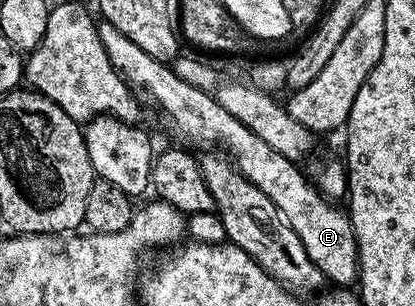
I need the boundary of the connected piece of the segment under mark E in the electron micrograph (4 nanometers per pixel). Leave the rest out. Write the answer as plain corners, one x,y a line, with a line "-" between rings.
100,21
98,27
101,44
105,44
105,52
115,66
116,72
122,74
136,91
144,90
163,109
164,116
179,133
179,138
183,141
180,143
191,148
219,148
219,145
223,145
222,149
237,169
249,181
257,184
257,188
261,188
261,192
265,192
269,200
273,200
289,228
293,228
301,244
305,244
309,260
317,264
324,279
339,288
350,287
356,281
359,272
359,247
355,244
350,213
324,197
318,185
311,183
310,186
296,163
281,156
281,152
276,152
274,148
269,148
269,144
265,144
261,136
245,128
245,124
241,124
237,116
229,116
229,112
225,112
225,108
221,108
221,104
217,104
213,96
201,92
201,88
193,88
193,84
185,84
185,80
181,80
181,76
177,76
175,69
168,63
159,62
153,56
149,56
149,52
137,48
137,44
133,44
129,36
113,28
113,24

